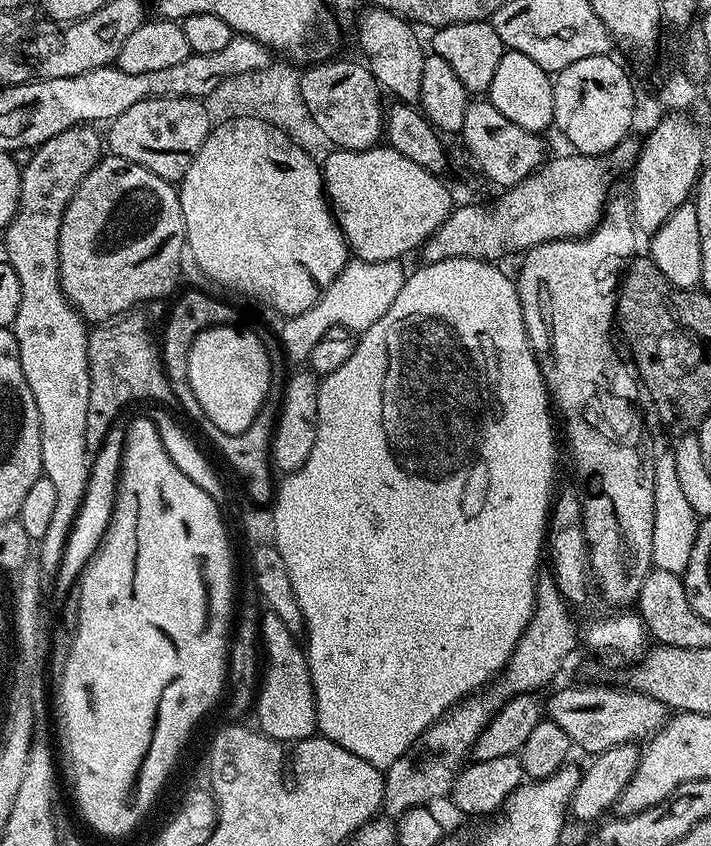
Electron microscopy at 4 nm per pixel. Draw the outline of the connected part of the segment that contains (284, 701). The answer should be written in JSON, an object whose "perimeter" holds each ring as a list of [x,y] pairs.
{"perimeter":[[[265,611],[260,618],[260,647],[262,649],[262,675],[256,690],[254,701],[255,727],[272,740],[295,742],[308,740],[317,735],[316,727],[316,695],[312,689],[312,675],[308,669],[308,657],[297,637],[286,630],[285,624],[278,619],[278,614]]]}

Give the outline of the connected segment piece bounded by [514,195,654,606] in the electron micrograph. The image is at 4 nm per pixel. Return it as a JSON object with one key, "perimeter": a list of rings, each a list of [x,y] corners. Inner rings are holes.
{"perimeter":[[[613,195],[609,199],[600,225],[587,236],[574,240],[555,240],[539,244],[523,253],[524,269],[514,283],[520,293],[522,318],[526,326],[532,353],[540,367],[544,384],[548,388],[555,415],[564,423],[562,440],[568,443],[576,476],[584,487],[582,507],[584,509],[584,537],[588,543],[588,563],[593,577],[600,579],[600,592],[604,600],[612,606],[632,606],[639,601],[642,582],[646,582],[652,563],[654,550],[654,480],[648,480],[648,468],[640,464],[640,456],[632,452],[628,436],[620,428],[608,428],[608,408],[604,404],[616,404],[608,400],[604,392],[604,355],[608,352],[608,335],[614,332],[614,304],[600,293],[600,280],[596,271],[603,260],[632,252],[636,248],[638,229],[632,215],[629,197]]]}

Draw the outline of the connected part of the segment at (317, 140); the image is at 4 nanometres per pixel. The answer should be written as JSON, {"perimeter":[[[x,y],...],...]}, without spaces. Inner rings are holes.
{"perimeter":[[[269,66],[260,71],[247,72],[244,75],[231,76],[228,80],[220,83],[212,93],[205,97],[204,105],[208,112],[209,119],[215,123],[222,121],[232,121],[238,117],[258,118],[259,121],[270,122],[276,129],[282,130],[296,145],[302,146],[318,162],[322,162],[330,153],[335,151],[335,144],[330,142],[330,138],[319,127],[314,118],[310,115],[310,110],[306,109],[306,102],[302,99],[300,76],[290,67]]]}

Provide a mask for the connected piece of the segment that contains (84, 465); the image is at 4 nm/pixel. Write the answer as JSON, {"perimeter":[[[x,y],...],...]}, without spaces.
{"perimeter":[[[81,126],[62,130],[62,134],[54,134],[46,142],[39,144],[31,153],[28,161],[23,161],[20,170],[20,197],[18,210],[14,218],[3,229],[4,252],[6,262],[14,266],[18,274],[18,283],[22,285],[22,302],[18,305],[18,318],[14,325],[18,354],[22,358],[22,374],[26,374],[26,382],[30,386],[30,394],[34,394],[34,402],[38,402],[38,418],[40,419],[40,437],[42,438],[43,476],[54,482],[55,509],[50,527],[45,536],[38,542],[40,556],[44,560],[59,558],[67,544],[67,536],[74,526],[75,516],[82,506],[83,495],[86,494],[90,454],[86,450],[86,410],[90,410],[90,374],[88,373],[88,333],[86,320],[72,307],[64,296],[60,285],[60,263],[58,262],[58,234],[62,230],[62,218],[66,214],[66,206],[70,198],[78,190],[78,186],[94,170],[94,166],[102,158],[102,136],[92,126]]]}

